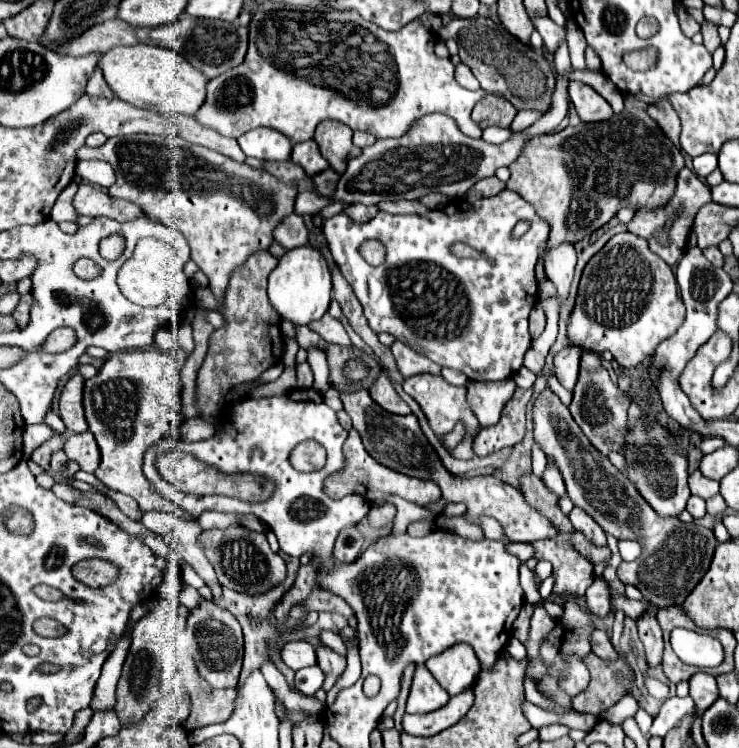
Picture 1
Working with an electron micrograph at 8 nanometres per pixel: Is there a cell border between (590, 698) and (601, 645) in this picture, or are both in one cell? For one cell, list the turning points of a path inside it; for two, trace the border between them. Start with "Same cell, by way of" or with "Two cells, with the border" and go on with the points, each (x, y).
Two cells, with the border (591, 652), (601, 657), (601, 659), (611, 661), (616, 660), (618, 654)

